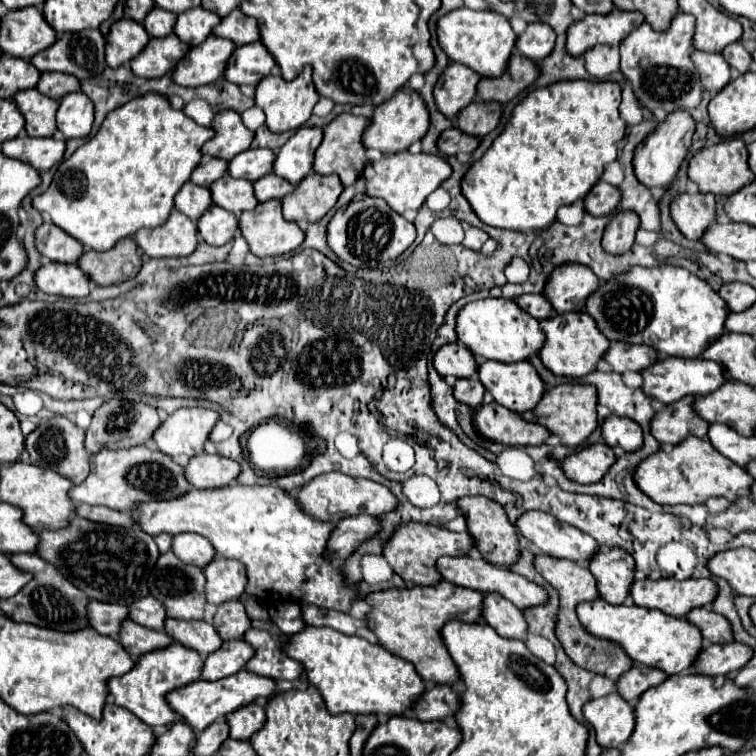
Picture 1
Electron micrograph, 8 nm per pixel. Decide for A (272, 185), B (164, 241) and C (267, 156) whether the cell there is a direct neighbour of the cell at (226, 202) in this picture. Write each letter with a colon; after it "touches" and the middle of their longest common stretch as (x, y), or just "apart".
A: touches (255, 193)
B: apart
C: touches (240, 178)

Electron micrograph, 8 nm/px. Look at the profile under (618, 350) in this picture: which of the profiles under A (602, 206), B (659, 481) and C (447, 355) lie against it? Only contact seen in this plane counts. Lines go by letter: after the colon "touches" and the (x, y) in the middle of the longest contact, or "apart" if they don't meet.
A: apart
B: apart
C: apart

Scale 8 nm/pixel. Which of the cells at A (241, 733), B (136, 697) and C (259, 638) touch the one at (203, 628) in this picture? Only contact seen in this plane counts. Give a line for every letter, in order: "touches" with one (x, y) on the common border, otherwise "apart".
A: apart
B: touches (189, 647)
C: apart

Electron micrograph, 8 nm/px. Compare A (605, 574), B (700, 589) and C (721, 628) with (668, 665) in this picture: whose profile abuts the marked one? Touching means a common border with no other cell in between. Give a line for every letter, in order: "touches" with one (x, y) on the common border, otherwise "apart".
A: touches (611, 603)
B: touches (656, 609)
C: touches (697, 629)

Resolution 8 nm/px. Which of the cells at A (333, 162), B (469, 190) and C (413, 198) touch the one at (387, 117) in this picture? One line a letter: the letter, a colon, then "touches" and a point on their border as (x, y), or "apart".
A: touches (363, 134)
B: apart
C: touches (396, 153)

